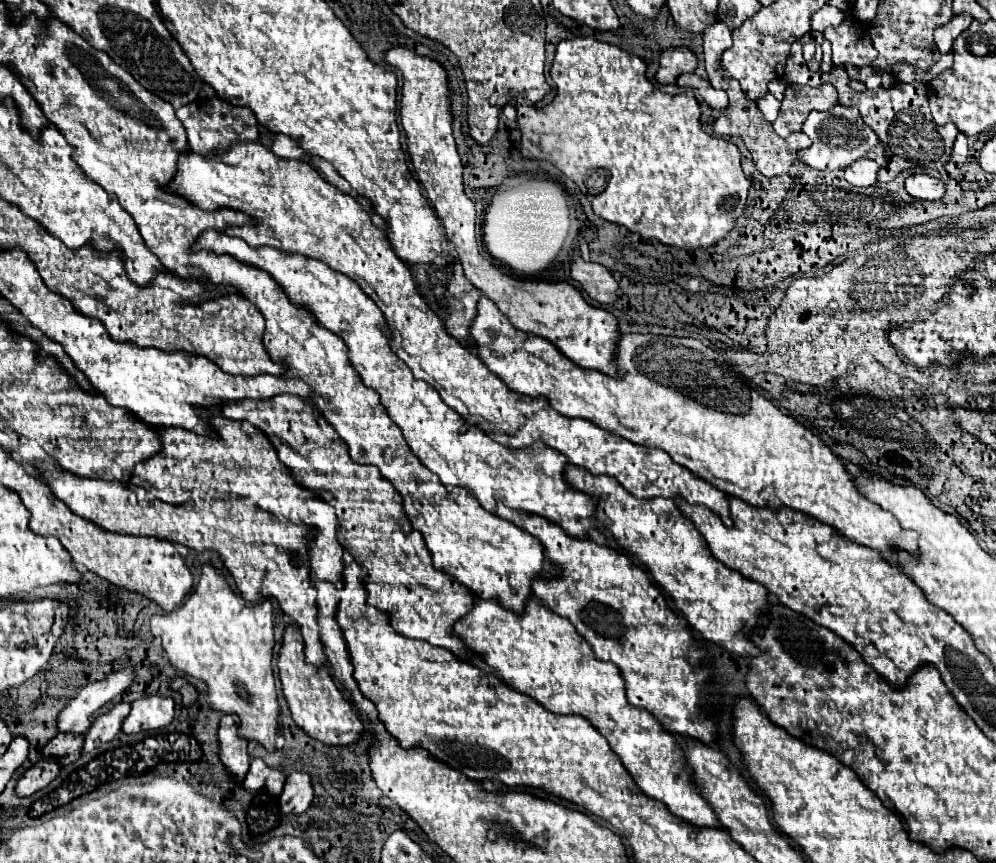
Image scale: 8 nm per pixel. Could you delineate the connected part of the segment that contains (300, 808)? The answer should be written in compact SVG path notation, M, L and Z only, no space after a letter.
M294 771L284 785L284 791L280 795L280 811L284 815L300 815L304 813L312 803L312 787L310 787L310 775Z

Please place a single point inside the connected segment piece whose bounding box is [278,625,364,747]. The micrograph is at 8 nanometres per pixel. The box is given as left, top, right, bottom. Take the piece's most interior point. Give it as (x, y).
(318, 708)

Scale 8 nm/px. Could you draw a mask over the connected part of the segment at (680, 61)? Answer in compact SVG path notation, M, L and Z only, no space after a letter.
M686 47L666 49L660 53L660 69L656 73L656 81L662 85L676 83L680 75L694 73L696 67L698 67L698 59L690 49Z

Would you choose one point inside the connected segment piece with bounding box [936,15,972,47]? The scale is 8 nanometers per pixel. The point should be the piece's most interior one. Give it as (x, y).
(945, 35)

